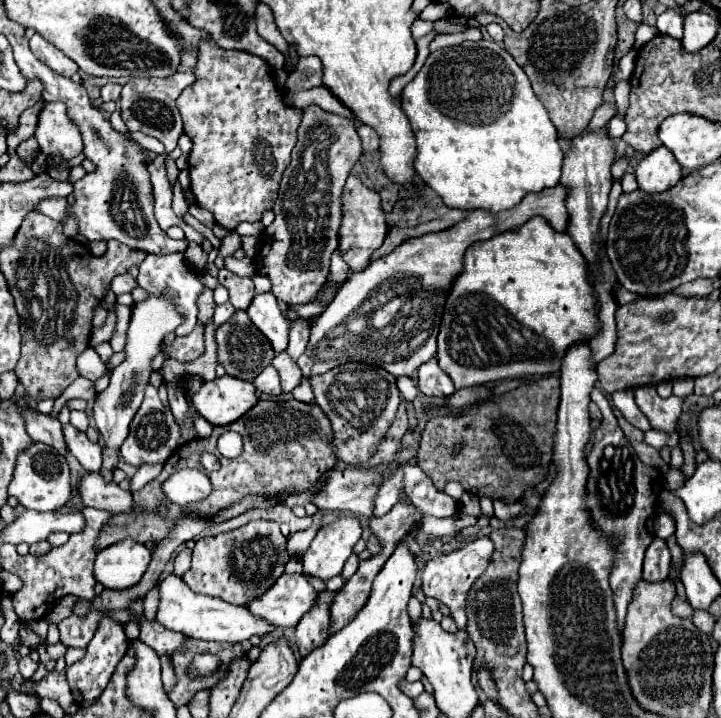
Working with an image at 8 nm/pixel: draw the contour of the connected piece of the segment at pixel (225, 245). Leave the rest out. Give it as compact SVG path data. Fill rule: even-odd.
M230 232L230 234L226 234L226 236L222 238L220 248L218 248L218 256L220 256L220 258L232 256L238 248L240 248L240 234L238 234L238 232Z

